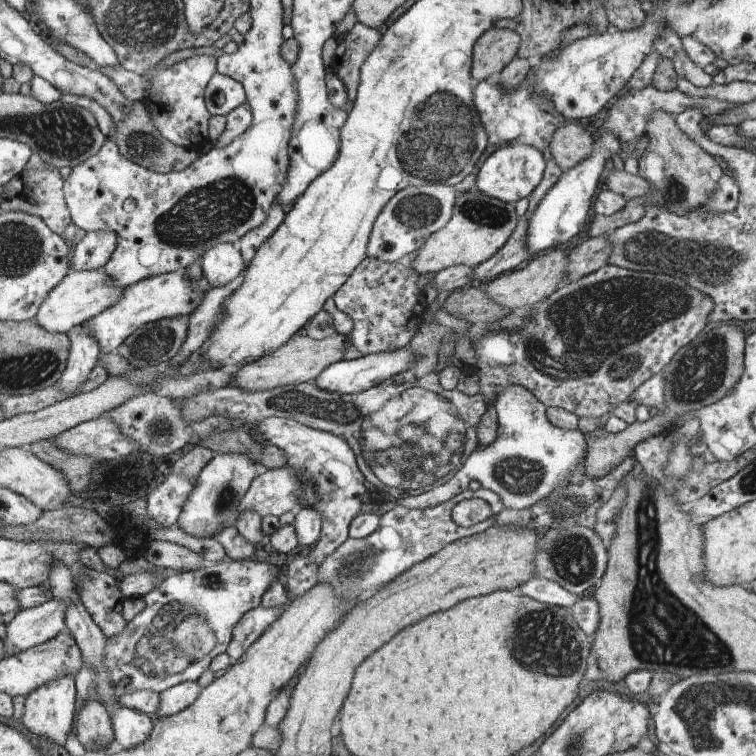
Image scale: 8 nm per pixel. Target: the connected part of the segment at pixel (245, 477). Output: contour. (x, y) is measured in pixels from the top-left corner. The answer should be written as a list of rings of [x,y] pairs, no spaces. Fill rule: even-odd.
[[[215,454],[195,478],[194,488],[182,506],[175,526],[196,538],[214,537],[230,520],[237,520],[236,510],[260,471],[246,454]]]

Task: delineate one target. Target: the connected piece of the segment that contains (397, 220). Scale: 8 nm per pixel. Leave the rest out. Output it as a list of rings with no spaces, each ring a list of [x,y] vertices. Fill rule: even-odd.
[[[426,183],[418,187],[409,185],[400,190],[382,209],[376,224],[373,225],[372,236],[369,237],[368,256],[384,262],[398,262],[406,254],[416,252],[434,233],[449,224],[456,204],[456,190],[442,183]]]

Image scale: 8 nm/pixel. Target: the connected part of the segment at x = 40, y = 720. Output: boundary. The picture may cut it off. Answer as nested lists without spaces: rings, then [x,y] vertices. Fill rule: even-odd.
[[[75,676],[56,678],[44,686],[40,686],[26,697],[22,722],[28,730],[41,742],[50,741],[64,746],[70,732],[74,732],[76,724],[76,693]]]

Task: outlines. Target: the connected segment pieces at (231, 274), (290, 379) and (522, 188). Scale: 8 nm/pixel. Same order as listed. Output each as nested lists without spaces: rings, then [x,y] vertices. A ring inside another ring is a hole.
[[[220,244],[202,254],[202,272],[210,286],[220,287],[243,275],[245,259],[235,244]]]
[[[298,332],[276,352],[235,369],[236,376],[234,376],[231,386],[256,392],[256,390],[274,390],[278,386],[314,382],[328,366],[336,364],[344,358],[344,352],[348,350],[349,345],[348,335],[336,333],[330,337],[314,340],[303,332]]]
[[[513,144],[506,148],[497,148],[482,162],[474,188],[486,196],[514,205],[523,198],[530,198],[530,194],[541,184],[544,168],[546,168],[546,160],[542,151],[536,150],[533,146]]]

